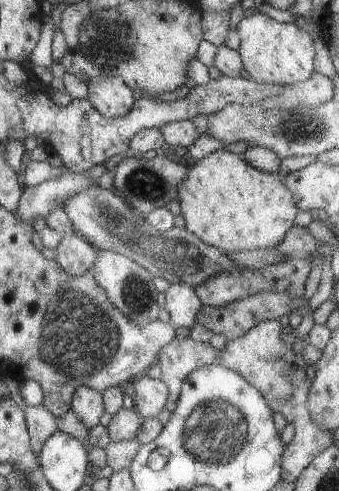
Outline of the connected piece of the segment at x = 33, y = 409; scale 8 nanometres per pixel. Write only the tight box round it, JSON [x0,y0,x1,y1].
[24,404,56,457]

